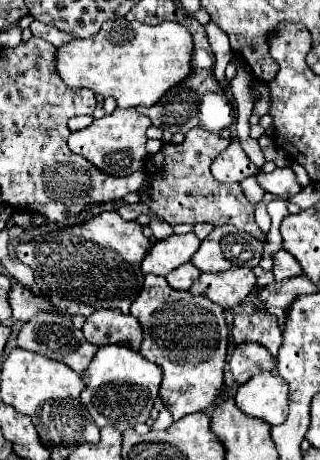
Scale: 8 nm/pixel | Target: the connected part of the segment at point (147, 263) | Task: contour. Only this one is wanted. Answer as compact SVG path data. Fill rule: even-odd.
M189 232L189 234L171 234L165 240L159 240L153 244L153 248L147 252L147 258L141 262L143 274L157 274L167 276L177 266L191 260L191 256L197 252L201 240Z

